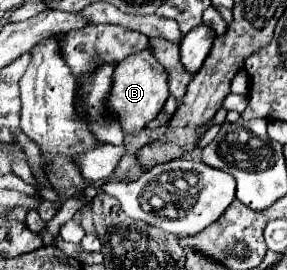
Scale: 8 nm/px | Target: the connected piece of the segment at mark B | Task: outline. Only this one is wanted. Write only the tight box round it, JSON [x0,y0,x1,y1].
[109,46,169,134]

